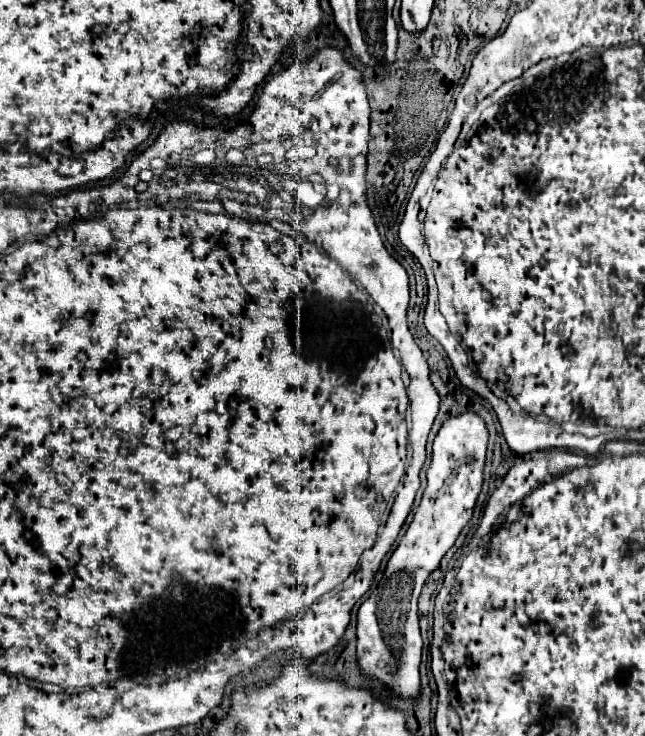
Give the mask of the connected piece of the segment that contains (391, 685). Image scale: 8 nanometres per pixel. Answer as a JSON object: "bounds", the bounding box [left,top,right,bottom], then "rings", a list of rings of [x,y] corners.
{"bounds":[358,412,488,700],"rings":[[[464,412],[442,424],[440,432],[434,438],[432,464],[428,468],[428,486],[422,494],[420,506],[414,512],[414,520],[410,522],[404,538],[392,552],[382,580],[358,610],[358,664],[362,668],[362,674],[374,680],[380,680],[388,692],[396,692],[402,698],[416,700],[420,696],[418,666],[420,666],[420,652],[422,652],[422,638],[420,638],[420,626],[418,626],[418,596],[426,578],[440,566],[440,560],[454,546],[458,534],[474,514],[474,506],[484,482],[486,444],[488,444],[488,428],[476,412]]]}

